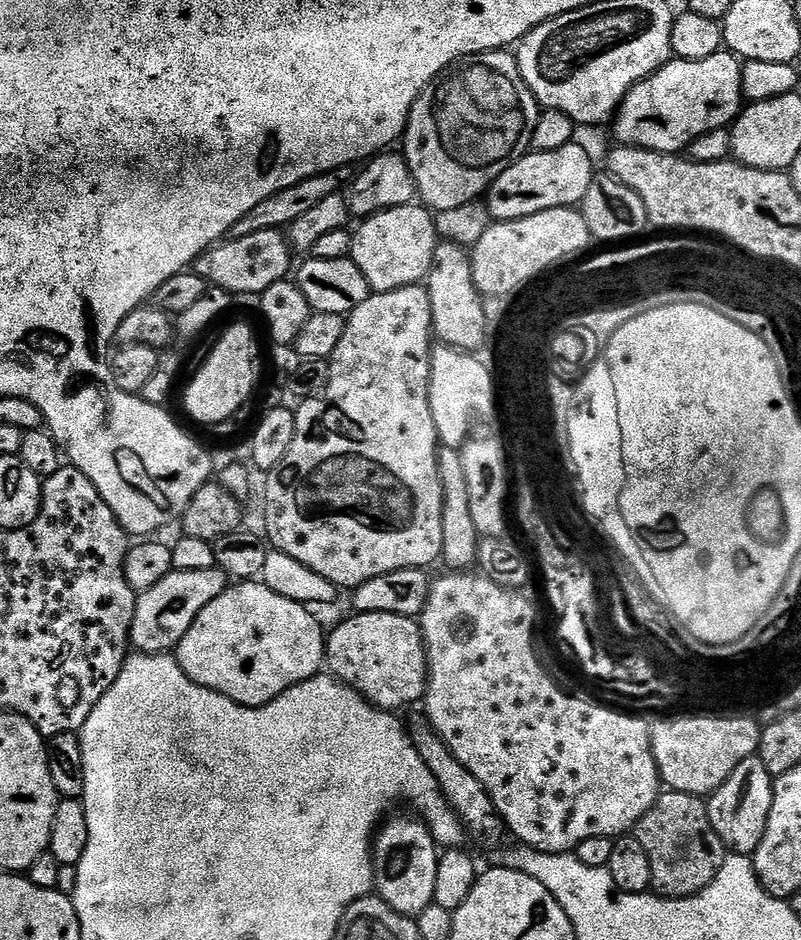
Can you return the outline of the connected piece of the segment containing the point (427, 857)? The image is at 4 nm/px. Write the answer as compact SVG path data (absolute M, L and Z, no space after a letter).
M393 815L391 817L393 820L389 819L379 829L374 840L372 849L374 888L380 899L386 901L395 912L415 918L434 903L434 881L438 878L441 853L427 824L411 815L395 816Z

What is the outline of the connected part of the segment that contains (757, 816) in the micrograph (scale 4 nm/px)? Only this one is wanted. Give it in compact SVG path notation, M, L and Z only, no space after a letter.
M759 758L744 760L726 778L726 782L707 797L708 826L713 837L716 836L728 847L729 853L738 856L751 856L766 834L766 822L770 818L772 805L773 776L762 766Z

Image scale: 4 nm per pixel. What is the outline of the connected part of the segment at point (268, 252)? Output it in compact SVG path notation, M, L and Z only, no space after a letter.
M267 228L258 230L258 234L246 234L246 238L225 239L209 248L196 260L194 272L212 288L220 288L233 297L256 298L270 286L274 286L274 282L289 275L293 267L292 259L294 256L287 235L279 228Z

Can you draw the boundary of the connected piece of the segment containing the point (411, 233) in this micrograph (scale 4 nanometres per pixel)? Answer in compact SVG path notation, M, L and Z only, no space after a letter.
M419 202L385 208L363 221L360 229L352 232L350 259L362 270L372 292L389 292L418 284L428 279L438 243L436 216Z

